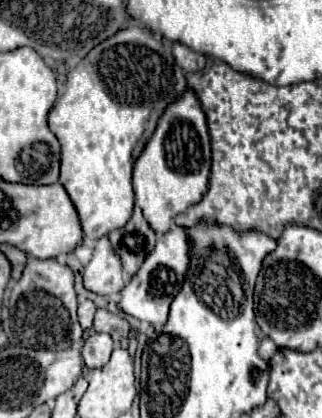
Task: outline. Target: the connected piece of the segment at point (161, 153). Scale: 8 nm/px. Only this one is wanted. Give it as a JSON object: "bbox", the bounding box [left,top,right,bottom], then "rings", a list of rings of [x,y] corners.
{"bbox":[132,90,210,234],"rings":[[[186,90],[176,102],[164,108],[154,134],[134,162],[132,186],[136,194],[136,204],[142,208],[144,218],[148,220],[152,230],[156,230],[156,234],[164,234],[176,214],[200,202],[208,188],[208,176],[210,134],[206,116],[200,108],[196,94]]]}

